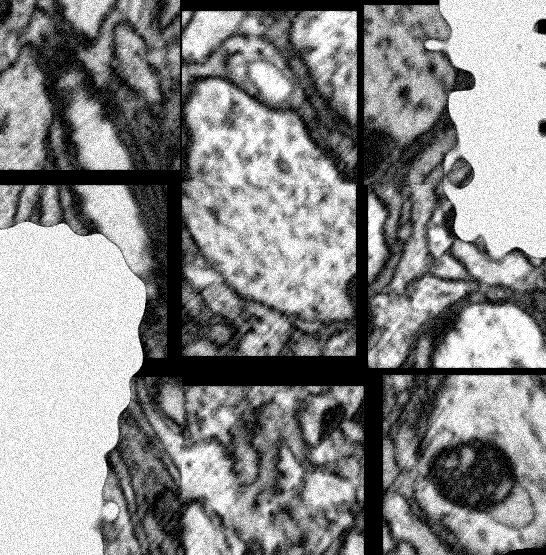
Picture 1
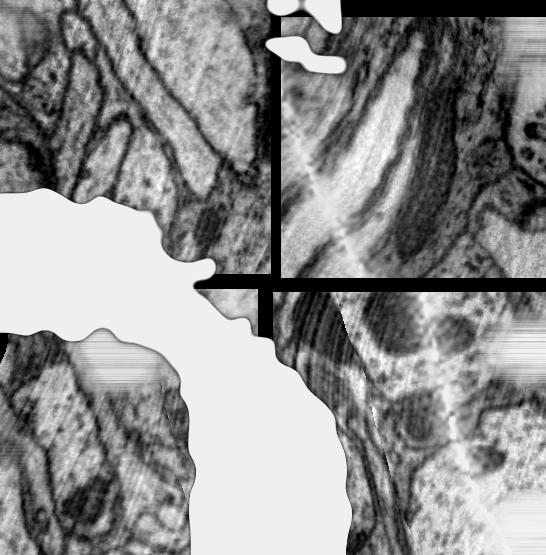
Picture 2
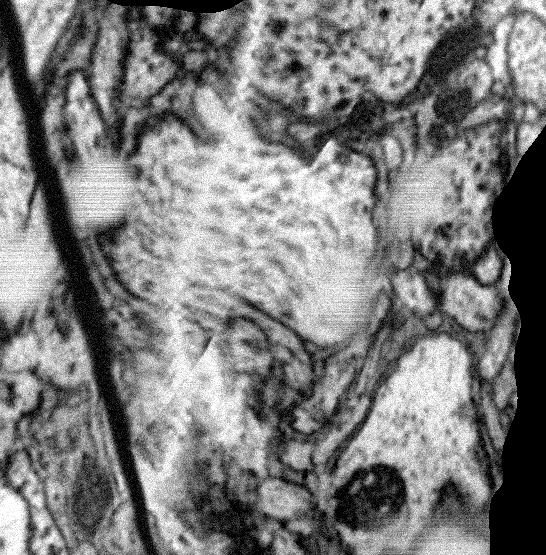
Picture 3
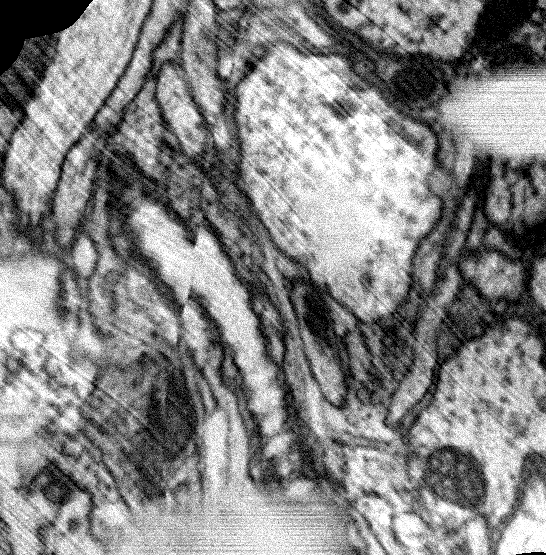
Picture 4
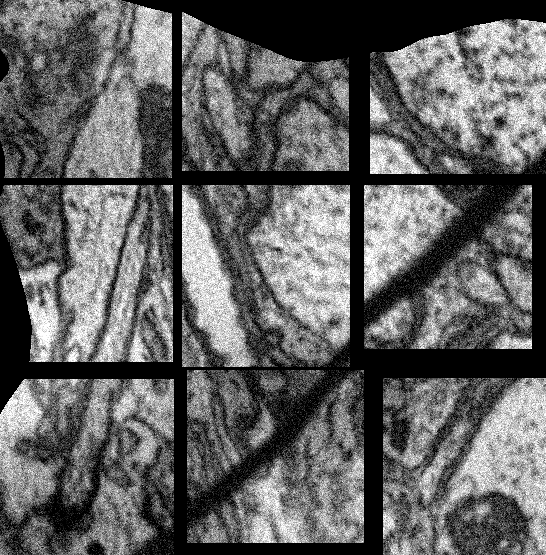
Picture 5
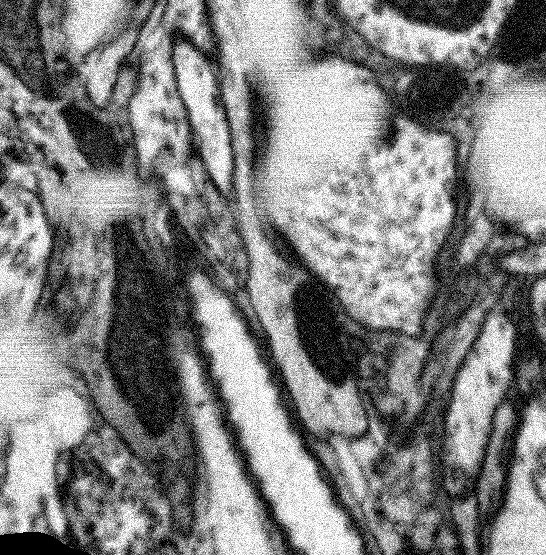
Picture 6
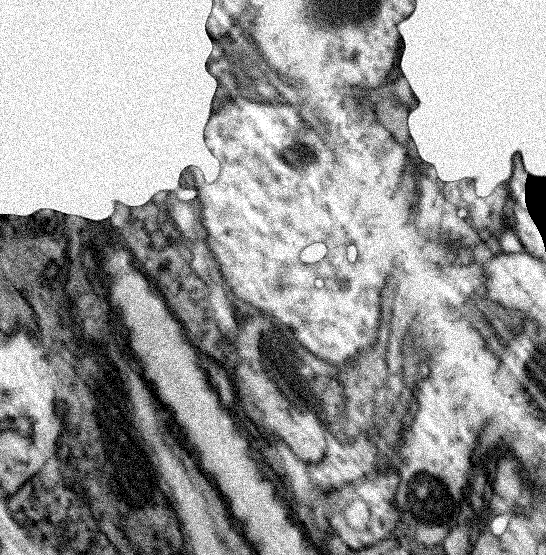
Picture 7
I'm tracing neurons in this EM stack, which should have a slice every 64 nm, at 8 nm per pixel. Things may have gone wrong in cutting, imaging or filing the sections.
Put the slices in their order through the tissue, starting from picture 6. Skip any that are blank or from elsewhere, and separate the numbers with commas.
6, 2, 7, 4, 3, 5, 1

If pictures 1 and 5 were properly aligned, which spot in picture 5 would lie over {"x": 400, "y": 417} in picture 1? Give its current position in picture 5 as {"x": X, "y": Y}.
{"x": 422, "y": 468}

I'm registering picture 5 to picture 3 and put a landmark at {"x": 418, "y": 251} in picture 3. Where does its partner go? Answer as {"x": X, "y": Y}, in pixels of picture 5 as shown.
{"x": 492, "y": 248}

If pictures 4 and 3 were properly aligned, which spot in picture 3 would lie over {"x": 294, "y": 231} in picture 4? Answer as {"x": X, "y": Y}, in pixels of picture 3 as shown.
{"x": 206, "y": 288}

